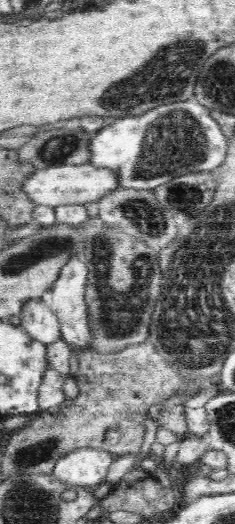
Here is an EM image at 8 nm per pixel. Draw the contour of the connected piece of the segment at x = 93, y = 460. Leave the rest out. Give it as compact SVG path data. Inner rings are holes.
M80 448L58 459L52 474L62 483L94 487L105 482L110 465L116 458L101 449Z

